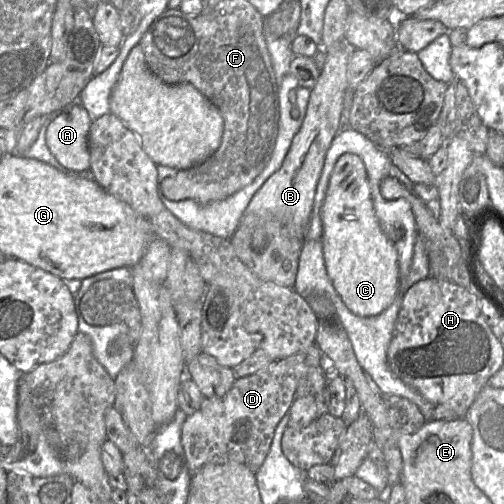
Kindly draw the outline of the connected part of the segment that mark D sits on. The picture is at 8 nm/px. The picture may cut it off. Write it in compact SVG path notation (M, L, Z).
M316 343L293 355L274 360L266 368L244 377L236 378L229 392L221 398L206 398L200 408L187 416L181 430L184 464L192 475L208 463L237 462L256 473L264 462L272 442L275 428L294 401L298 381L310 369L328 365Z

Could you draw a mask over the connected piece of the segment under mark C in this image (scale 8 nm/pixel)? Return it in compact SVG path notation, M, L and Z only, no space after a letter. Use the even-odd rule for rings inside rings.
M354 153L342 154L331 173L321 207L322 247L327 274L354 314L375 316L387 309L398 292L398 253L382 231L370 195L366 169Z

